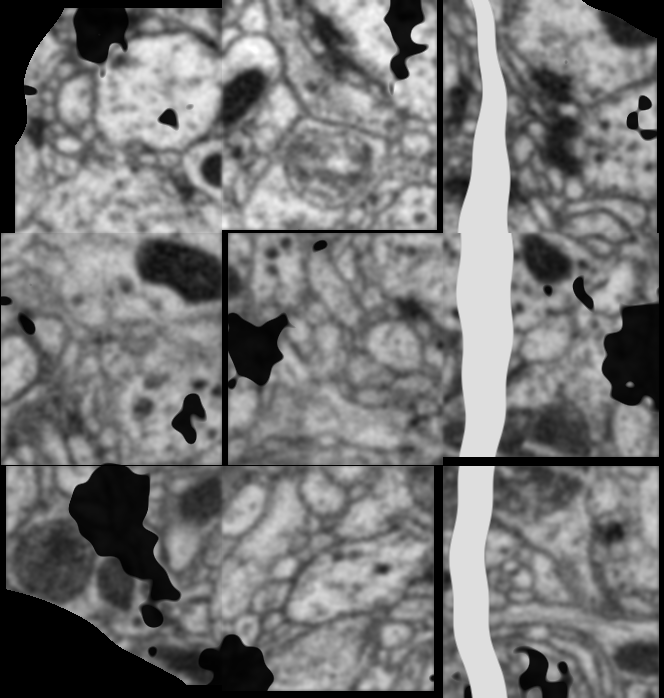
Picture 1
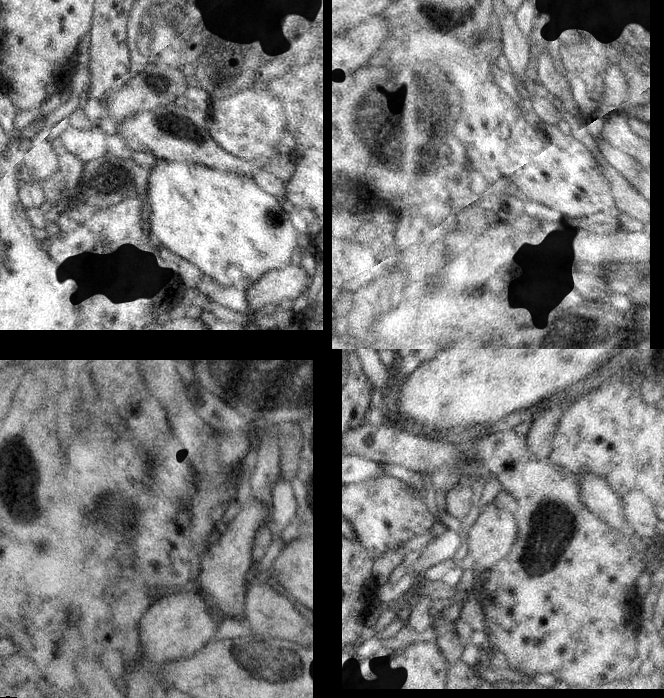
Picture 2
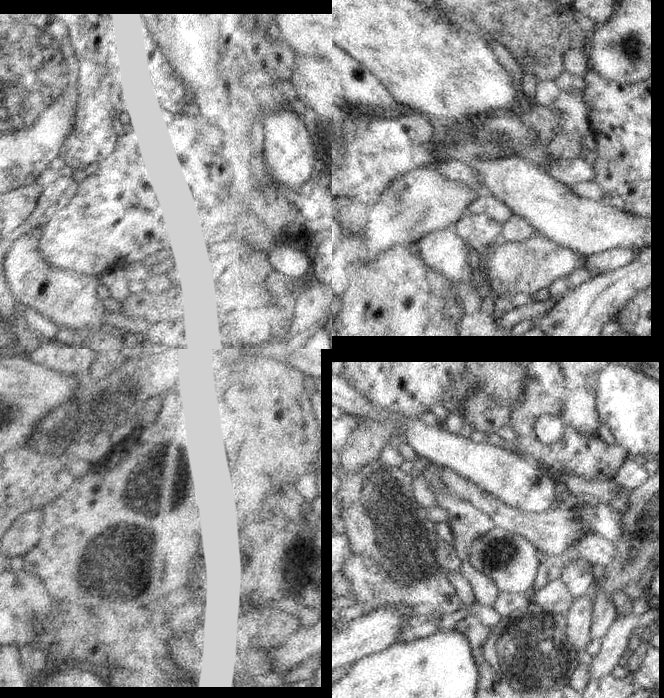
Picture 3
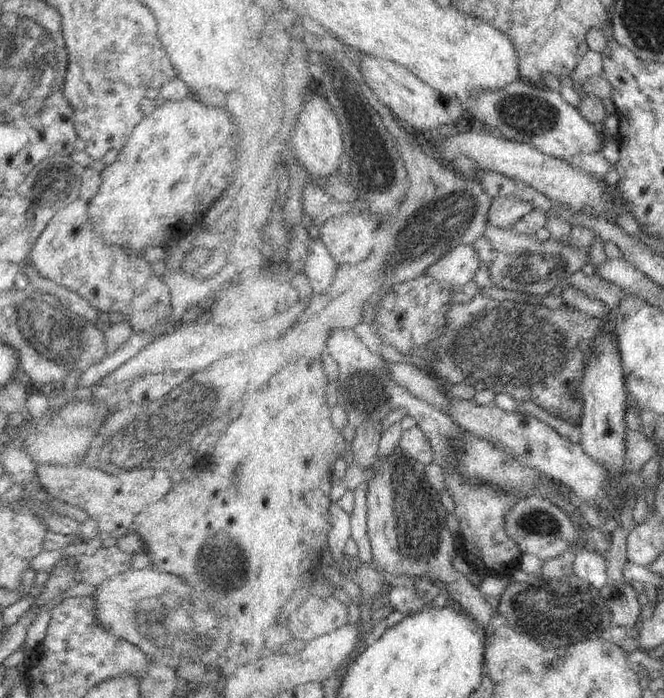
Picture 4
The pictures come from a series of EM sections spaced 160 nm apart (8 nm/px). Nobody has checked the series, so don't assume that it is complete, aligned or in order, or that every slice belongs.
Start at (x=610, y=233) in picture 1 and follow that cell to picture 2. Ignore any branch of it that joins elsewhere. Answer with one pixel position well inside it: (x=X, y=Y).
(x=490, y=538)

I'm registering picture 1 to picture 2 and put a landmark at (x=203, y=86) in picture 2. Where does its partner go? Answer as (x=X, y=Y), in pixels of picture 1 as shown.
(x=258, y=155)

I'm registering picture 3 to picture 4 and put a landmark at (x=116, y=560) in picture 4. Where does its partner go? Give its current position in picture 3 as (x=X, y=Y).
(x=11, y=557)

